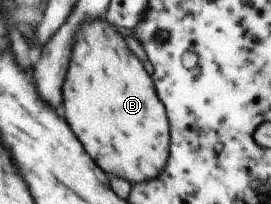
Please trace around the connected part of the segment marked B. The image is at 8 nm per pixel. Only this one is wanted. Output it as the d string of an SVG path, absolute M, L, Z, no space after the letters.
M104 17L82 21L73 32L70 62L62 84L62 108L64 120L72 124L72 132L80 136L80 144L92 152L92 160L104 168L104 172L124 178L130 184L155 179L163 170L168 158L170 139L169 122L163 104L154 92L155 85L144 72L142 62L128 50L124 38L114 30L114 25Z

